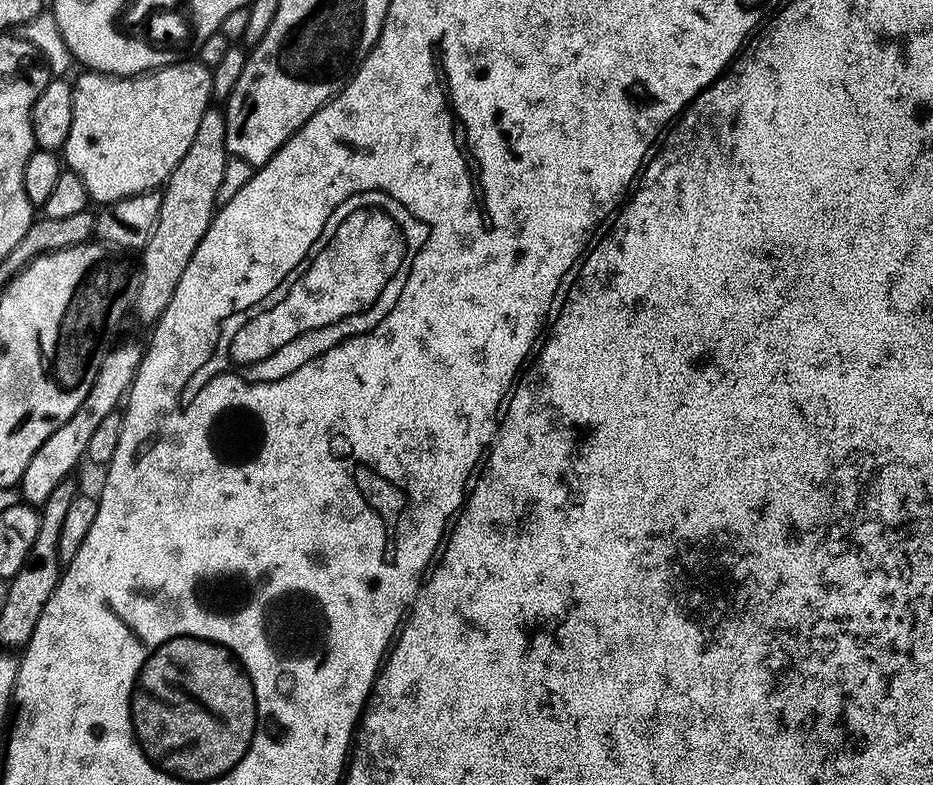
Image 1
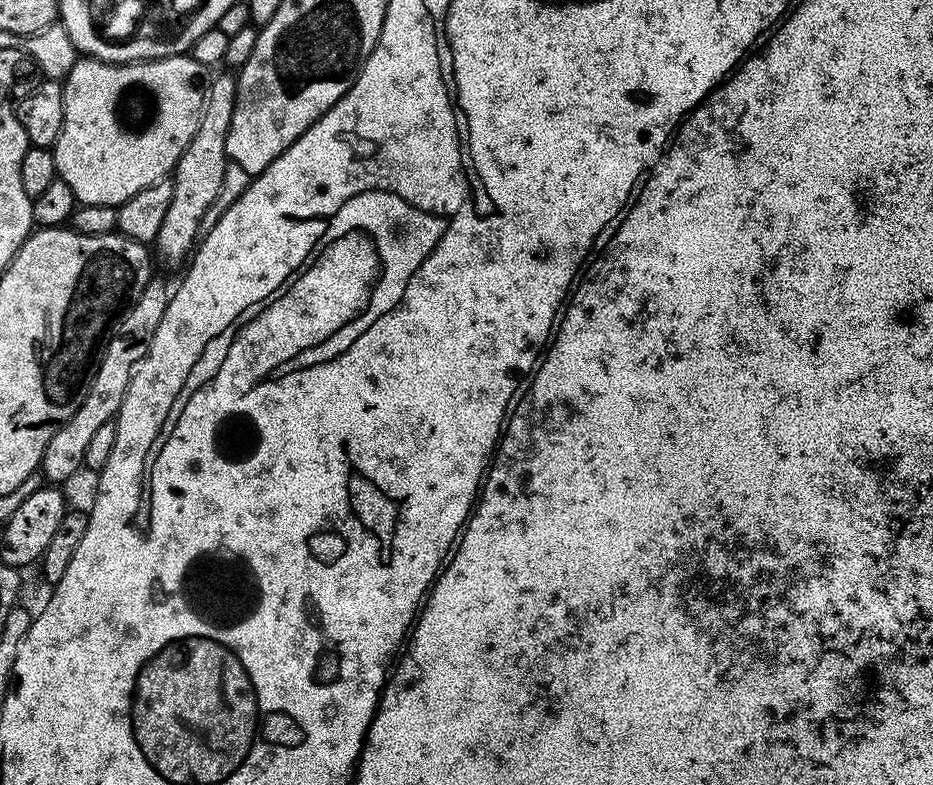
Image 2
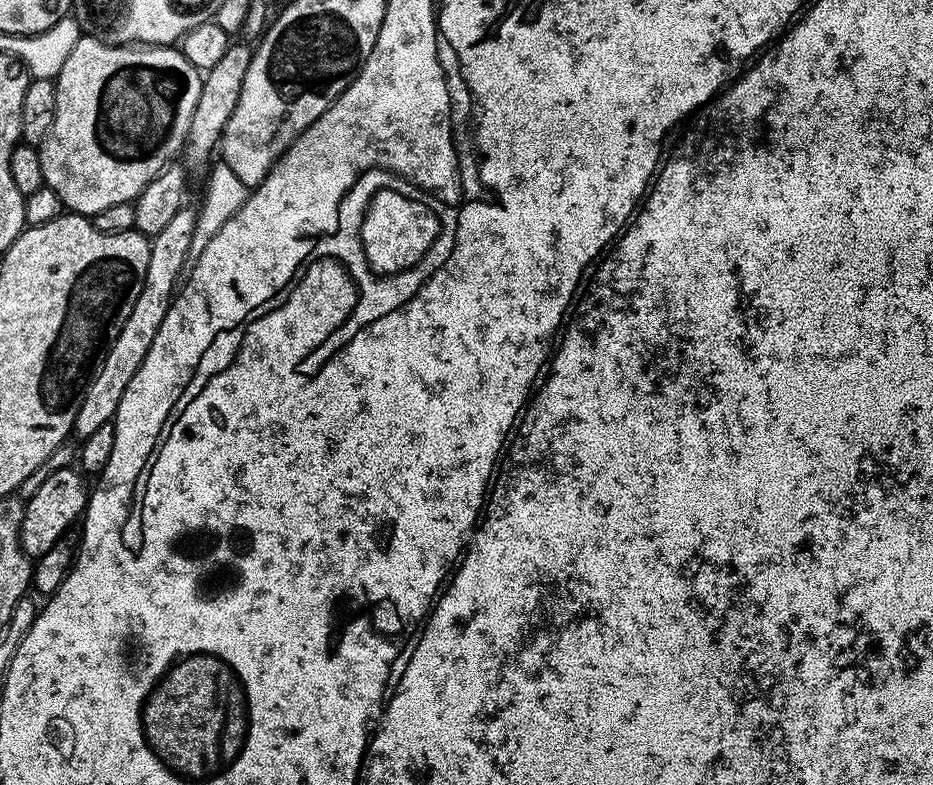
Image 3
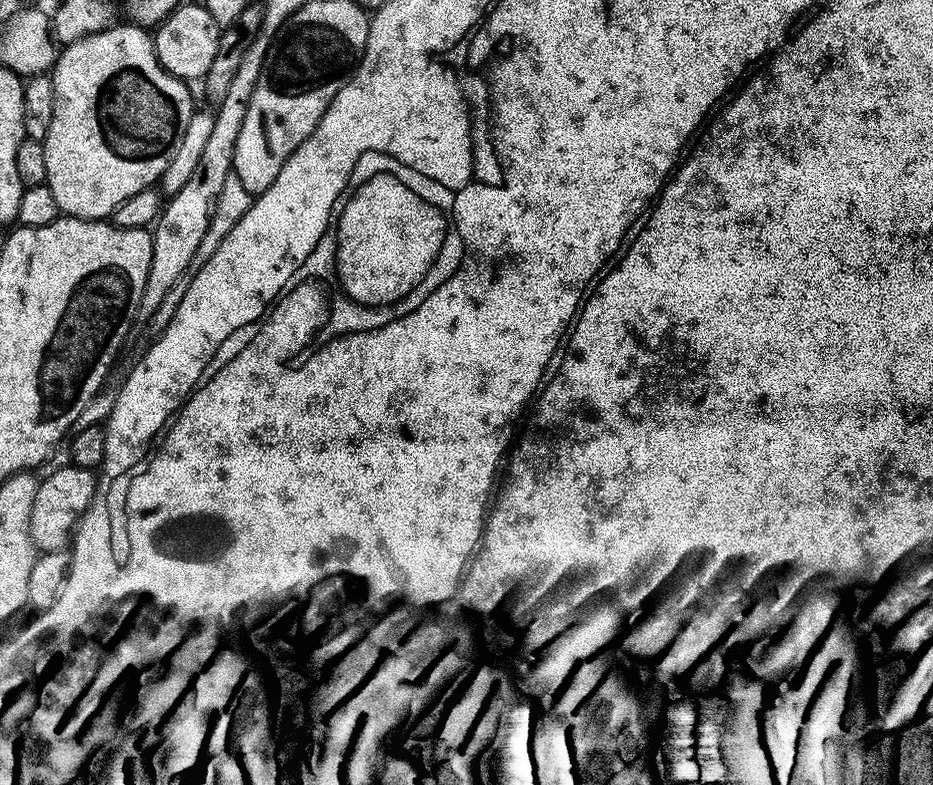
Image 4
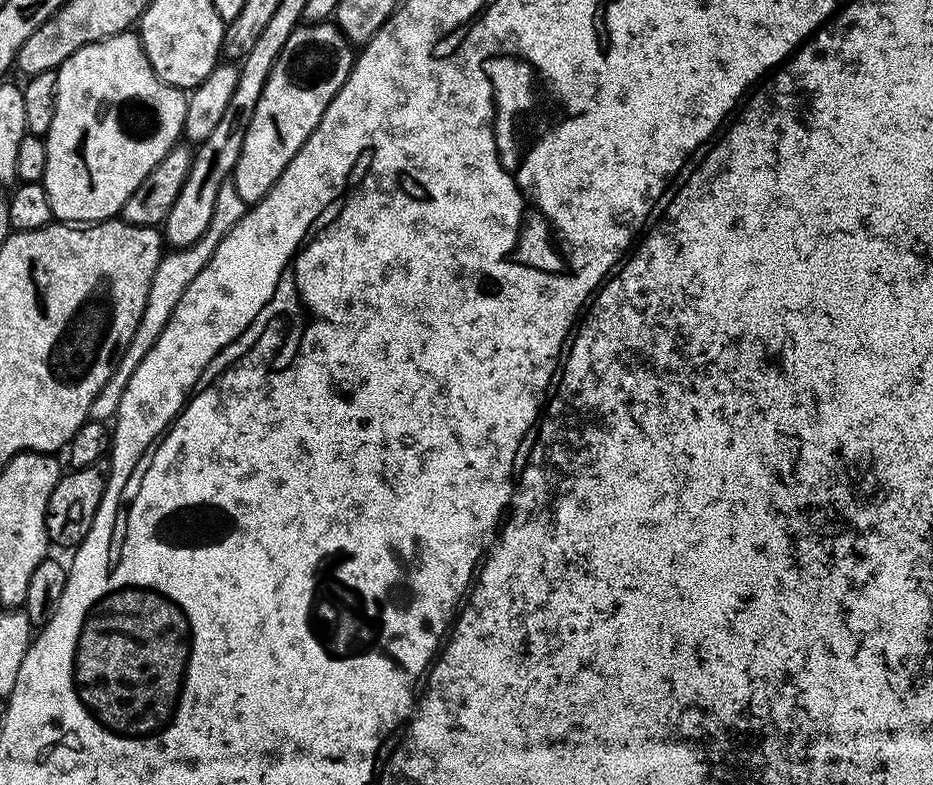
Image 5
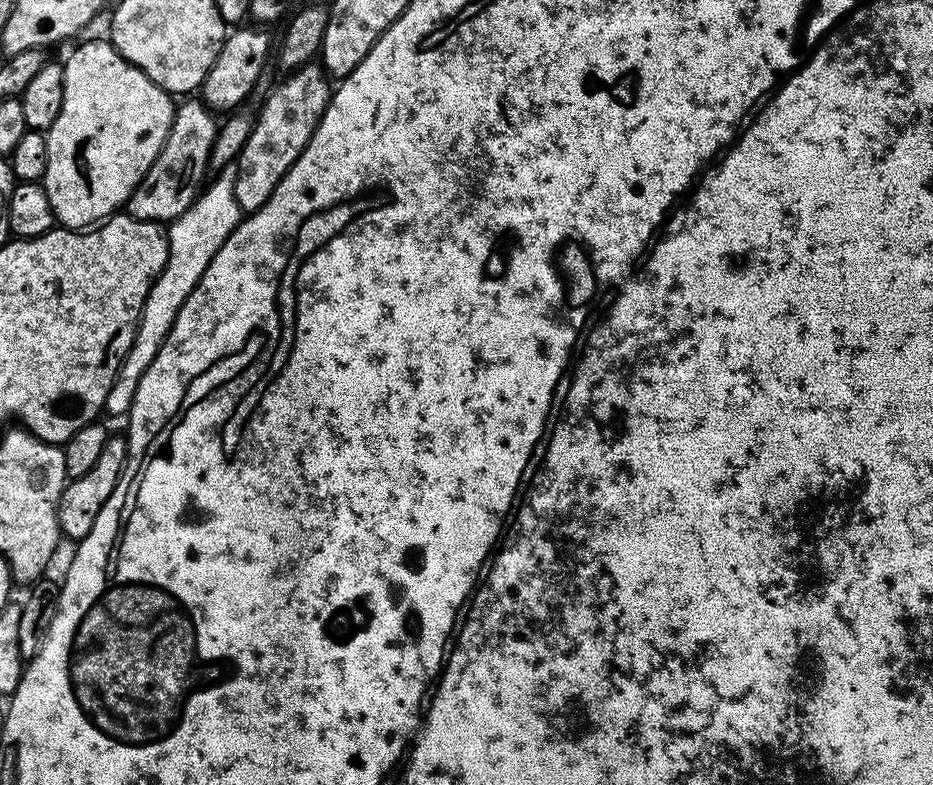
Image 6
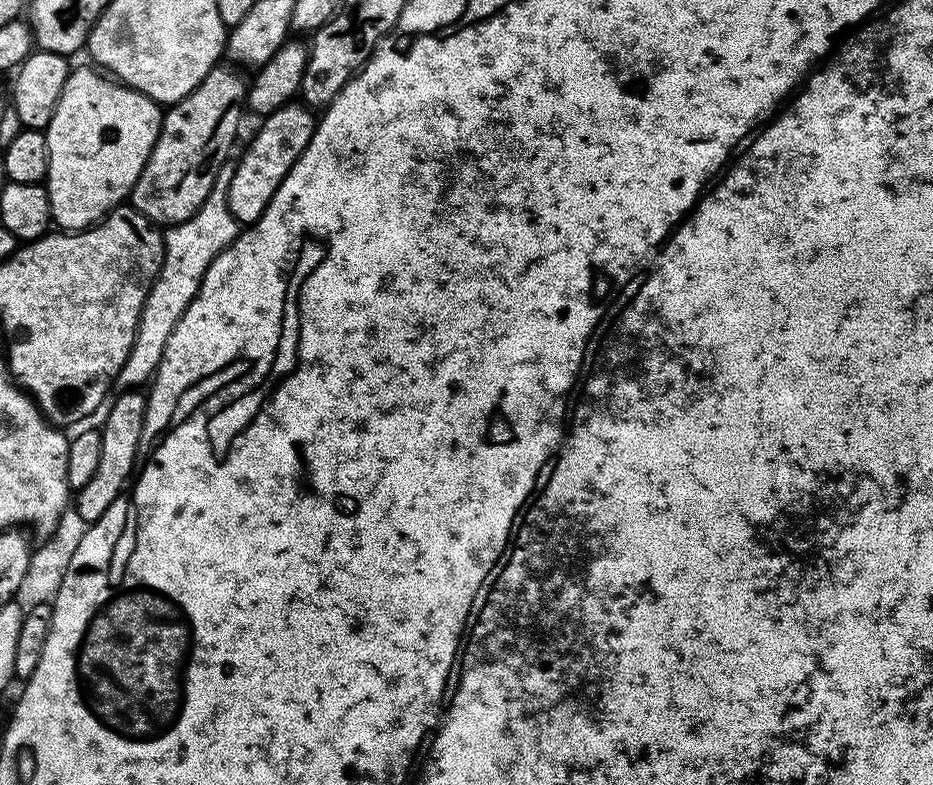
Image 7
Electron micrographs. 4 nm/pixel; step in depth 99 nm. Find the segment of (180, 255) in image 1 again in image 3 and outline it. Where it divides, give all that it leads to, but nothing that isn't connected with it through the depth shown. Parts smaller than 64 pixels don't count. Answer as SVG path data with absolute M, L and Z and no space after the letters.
M229 43L226 54L222 54L220 61L203 73L202 94L198 94L198 106L190 122L186 145L186 156L189 156L196 164L206 163L207 165L213 159L212 152L214 156L219 149L226 126L234 114L234 106L238 106L238 98L242 94L242 82L246 78L246 70L250 70L253 53L253 49L247 43L239 43Z

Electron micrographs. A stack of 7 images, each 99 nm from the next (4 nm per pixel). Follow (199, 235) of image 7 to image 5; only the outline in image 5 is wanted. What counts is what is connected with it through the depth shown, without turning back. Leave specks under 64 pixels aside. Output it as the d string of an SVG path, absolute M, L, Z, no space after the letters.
M229 178L222 186L222 190L218 190L218 198L214 201L214 218L210 218L210 226L206 226L206 234L202 234L198 242L194 242L179 254L172 254L176 256L165 254L160 257L158 270L154 270L150 294L146 294L146 310L142 310L138 330L134 330L134 338L130 338L126 350L120 354L119 360L116 361L116 368L110 374L106 386L98 390L98 398L94 398L88 411L91 419L108 422L115 417L118 406L122 402L122 394L126 390L126 382L130 382L130 377L133 376L134 370L138 370L142 358L150 354L154 342L158 342L162 330L166 330L166 322L170 322L170 314L174 314L174 306L178 306L178 298L182 298L182 294L186 294L186 286L190 286L190 282L194 282L194 278L202 274L206 262L212 257L214 250L218 250L218 242L222 242L222 238L226 238L226 234L230 234L230 230L238 226L245 211L246 205L238 195L235 179Z

